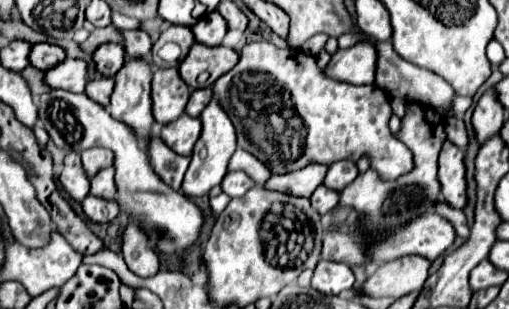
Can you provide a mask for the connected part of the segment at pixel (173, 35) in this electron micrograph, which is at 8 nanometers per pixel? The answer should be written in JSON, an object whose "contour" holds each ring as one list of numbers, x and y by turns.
{"contour":[[169,25,169,27,161,33,161,37,157,39,157,43,153,45,153,61,155,61,159,67,167,67,167,65,157,57,157,51,159,51,165,43,169,43,169,41,175,41,175,43,181,47,181,59,189,53,191,45,195,43,195,41,193,41,193,31,191,31,191,27,185,27,185,25]]}

